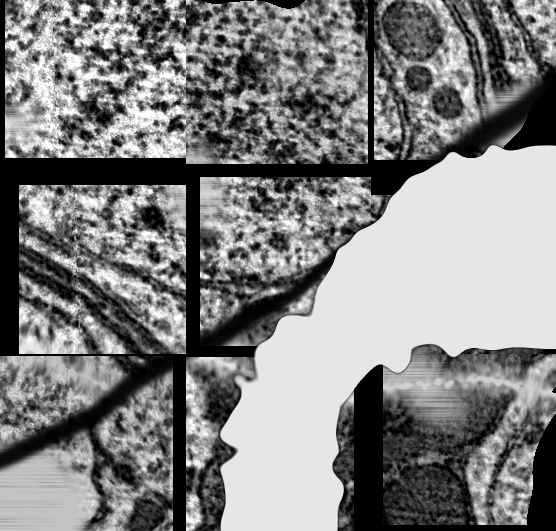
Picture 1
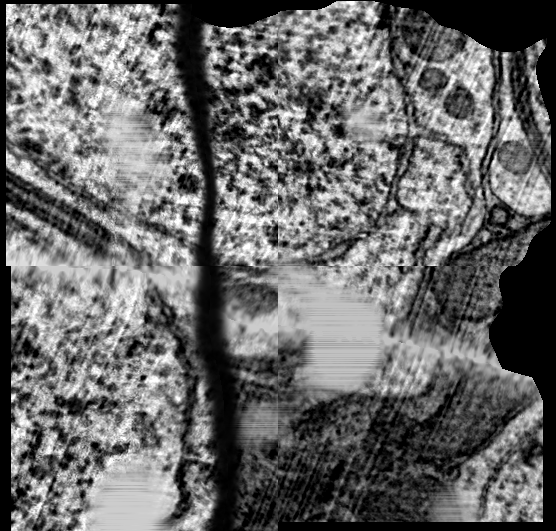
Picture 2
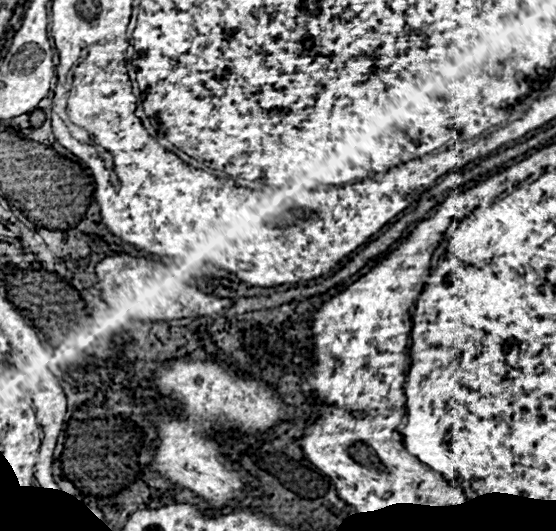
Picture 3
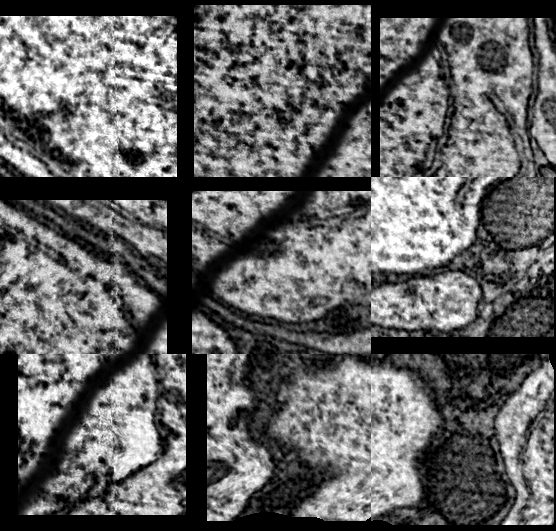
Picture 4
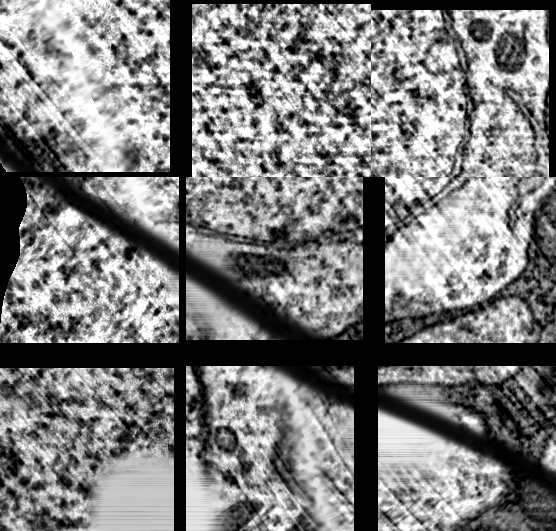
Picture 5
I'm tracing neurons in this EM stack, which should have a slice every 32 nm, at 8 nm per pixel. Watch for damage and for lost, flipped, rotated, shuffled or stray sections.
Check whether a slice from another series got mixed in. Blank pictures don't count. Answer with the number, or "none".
none

